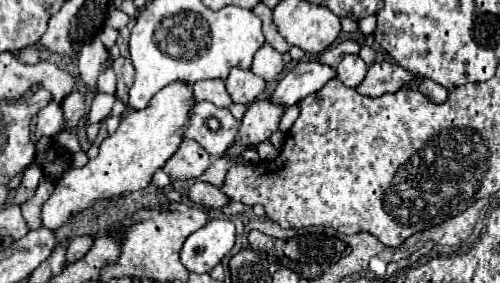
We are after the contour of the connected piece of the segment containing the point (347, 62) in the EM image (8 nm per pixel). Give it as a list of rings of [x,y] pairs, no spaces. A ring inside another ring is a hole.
[[[345,56],[337,66],[337,78],[349,86],[357,88],[367,74],[367,64],[359,56]]]

